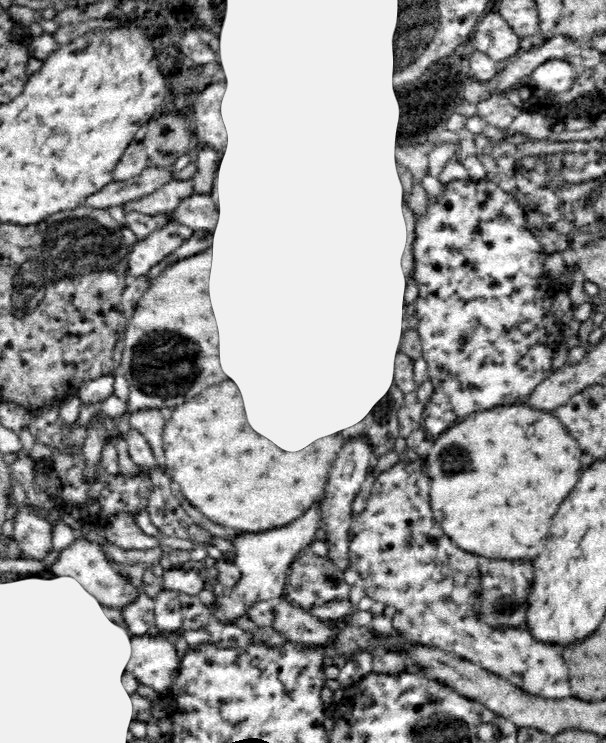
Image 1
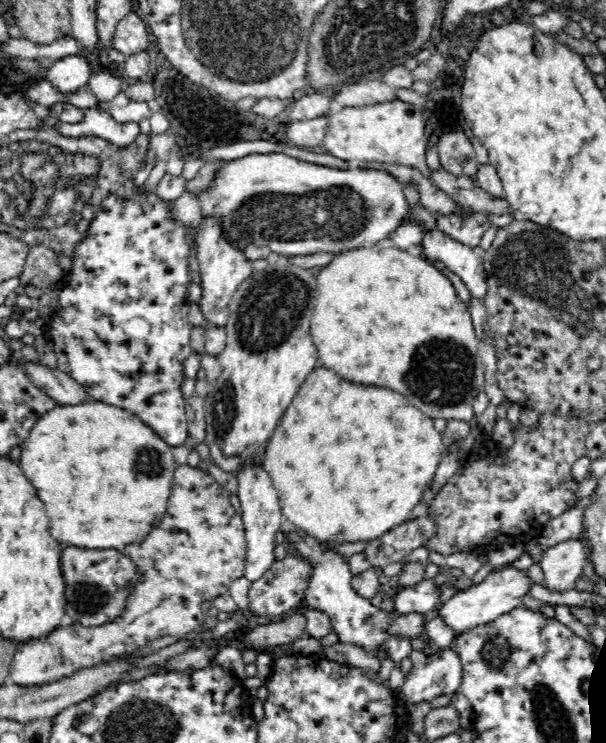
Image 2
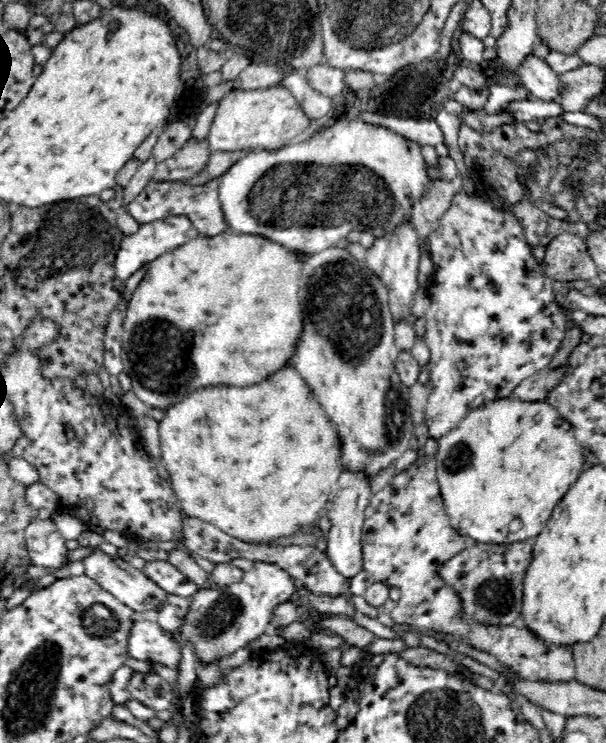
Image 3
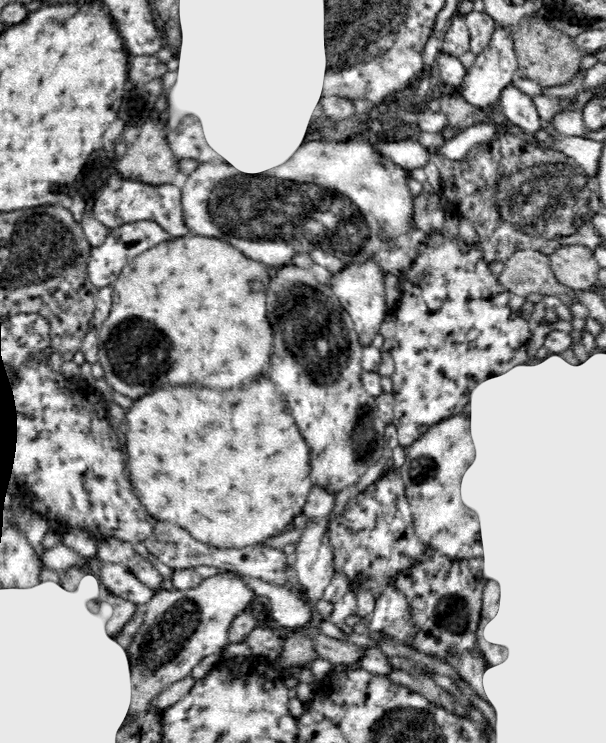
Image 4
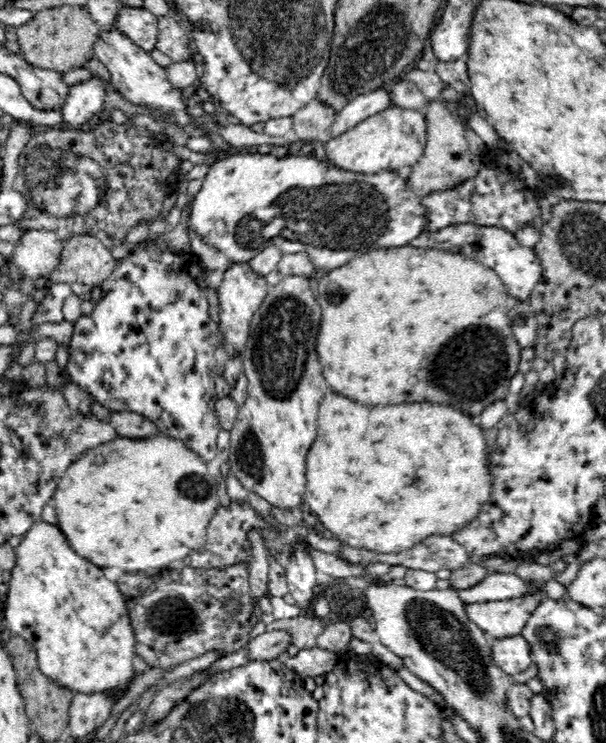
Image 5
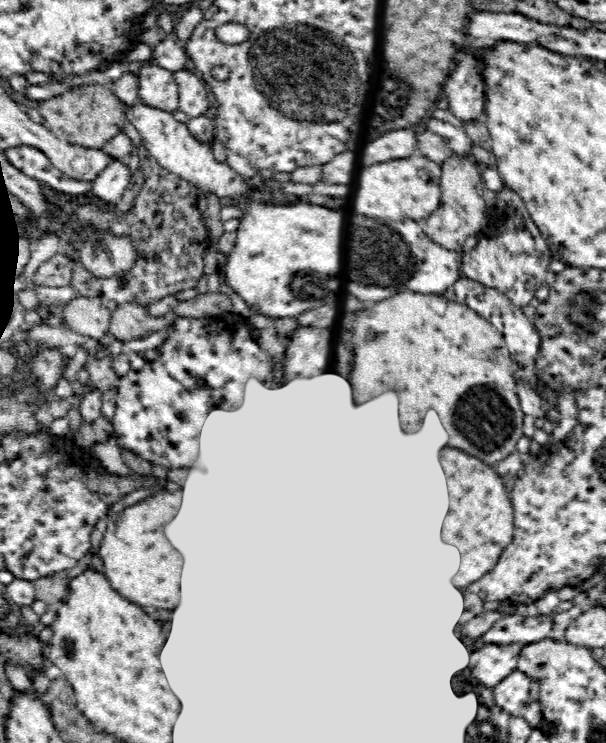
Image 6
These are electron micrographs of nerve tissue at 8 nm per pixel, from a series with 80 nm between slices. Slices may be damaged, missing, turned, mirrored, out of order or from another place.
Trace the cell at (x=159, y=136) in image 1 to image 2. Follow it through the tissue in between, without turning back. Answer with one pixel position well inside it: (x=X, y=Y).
(x=456, y=157)

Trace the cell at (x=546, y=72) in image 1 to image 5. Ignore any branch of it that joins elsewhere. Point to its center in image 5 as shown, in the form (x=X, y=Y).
(x=86, y=98)

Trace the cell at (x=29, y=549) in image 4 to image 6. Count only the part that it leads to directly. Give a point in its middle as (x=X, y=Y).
(x=594, y=628)

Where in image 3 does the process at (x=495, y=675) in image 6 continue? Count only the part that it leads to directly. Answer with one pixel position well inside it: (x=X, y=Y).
(x=129, y=585)

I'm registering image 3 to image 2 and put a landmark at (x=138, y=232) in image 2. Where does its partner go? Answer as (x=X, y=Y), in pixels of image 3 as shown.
(x=474, y=220)

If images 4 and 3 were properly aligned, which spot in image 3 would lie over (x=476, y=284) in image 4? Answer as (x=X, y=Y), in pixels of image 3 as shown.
(x=512, y=266)

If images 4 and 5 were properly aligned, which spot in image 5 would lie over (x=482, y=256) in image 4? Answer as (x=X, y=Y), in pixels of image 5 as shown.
(x=126, y=243)

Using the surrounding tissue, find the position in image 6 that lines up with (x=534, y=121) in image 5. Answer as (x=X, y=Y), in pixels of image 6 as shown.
(x=548, y=181)

